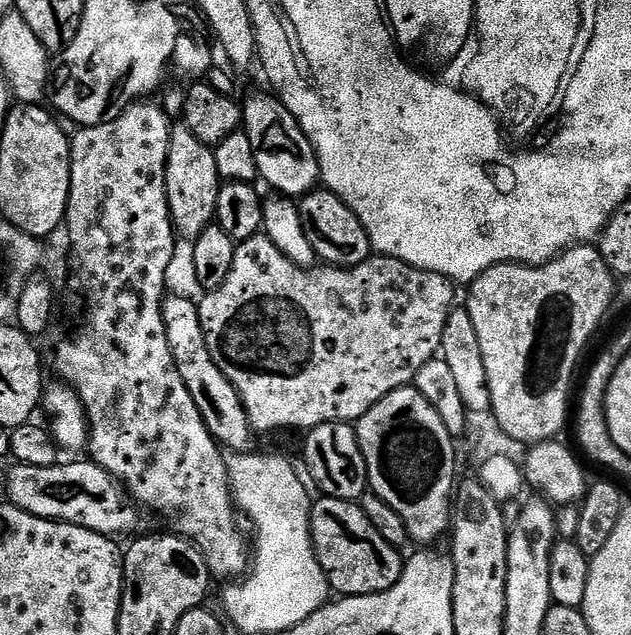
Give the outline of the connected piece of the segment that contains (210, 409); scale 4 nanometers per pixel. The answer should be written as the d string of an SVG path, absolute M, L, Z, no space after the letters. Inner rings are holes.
M164 296L163 322L165 335L169 339L169 351L173 355L173 363L189 395L193 395L193 403L197 403L199 414L210 429L212 437L222 446L229 445L233 449L239 449L235 451L246 450L248 448L246 445L250 443L253 436L251 421L247 418L239 393L231 386L221 367L213 363L213 355L209 355L209 347L205 343L199 318L198 304L194 300L191 302L187 297Z

